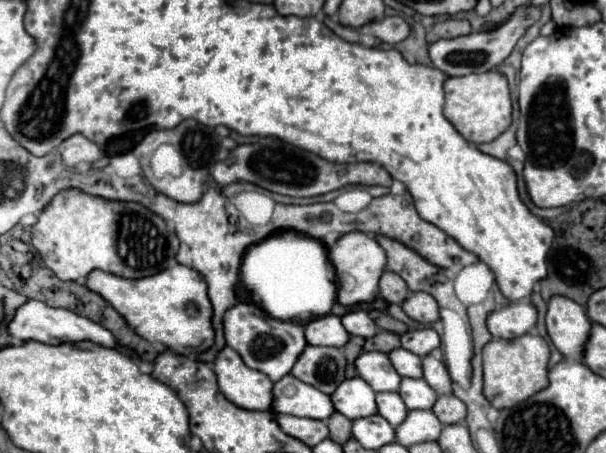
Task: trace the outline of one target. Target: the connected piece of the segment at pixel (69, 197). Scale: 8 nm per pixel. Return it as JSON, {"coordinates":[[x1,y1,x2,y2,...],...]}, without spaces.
{"coordinates":[[69,188,53,196,53,200,41,210,37,222,33,224,31,242,41,254,45,266,51,268,59,280,79,280,95,268,123,278,143,278,175,266,175,254,179,250,179,238,175,236,175,232,161,216,155,216,143,204,105,200,79,188]]}

